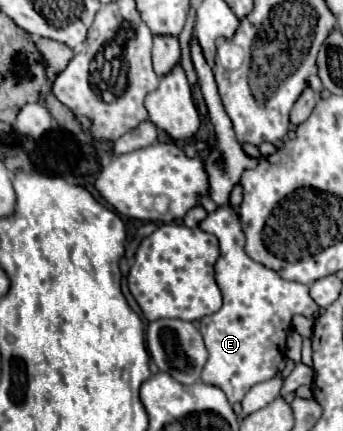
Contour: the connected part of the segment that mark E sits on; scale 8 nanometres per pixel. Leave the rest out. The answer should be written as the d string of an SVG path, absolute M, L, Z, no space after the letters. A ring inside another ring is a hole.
M220 207L216 213L208 215L202 223L200 229L206 233L212 233L220 241L220 259L216 261L216 281L222 289L224 295L224 305L218 313L206 315L200 321L200 331L208 349L208 361L202 369L202 381L220 387L230 403L242 401L244 395L260 381L268 381L278 373L278 363L284 359L284 349L286 349L286 337L292 331L292 315L300 313L304 317L312 317L318 313L318 305L310 299L308 295L308 285L296 283L296 281L286 281L282 279L276 271L252 261L244 253L244 233L240 225L238 213L234 213L230 207Z

